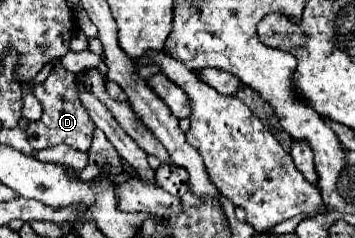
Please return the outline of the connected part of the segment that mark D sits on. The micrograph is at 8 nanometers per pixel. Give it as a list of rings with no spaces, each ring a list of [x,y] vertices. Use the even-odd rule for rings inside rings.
[[[56,65],[50,73],[50,77],[44,83],[32,85],[32,95],[42,103],[44,113],[42,119],[36,123],[30,123],[26,133],[28,133],[28,141],[34,149],[46,149],[46,147],[54,147],[60,143],[70,145],[72,149],[78,151],[88,151],[90,143],[92,143],[92,119],[88,115],[88,111],[84,109],[84,105],[78,99],[78,87],[76,87],[76,75],[62,69],[62,65]]]

